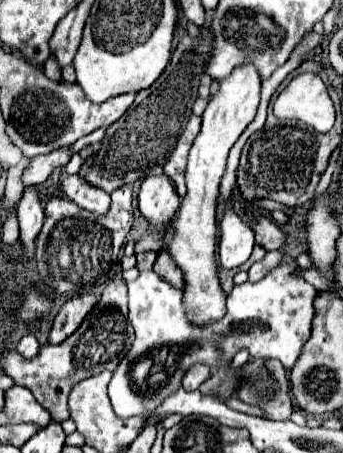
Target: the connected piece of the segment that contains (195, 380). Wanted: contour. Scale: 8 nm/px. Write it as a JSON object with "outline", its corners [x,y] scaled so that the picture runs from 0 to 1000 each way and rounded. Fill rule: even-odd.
{"outline":[[[566,806],[566,810],[554,810],[554,819],[542,819],[542,828],[531,837],[531,854],[542,863],[566,863],[601,837],[612,837],[612,810],[601,810],[601,806]]]}

